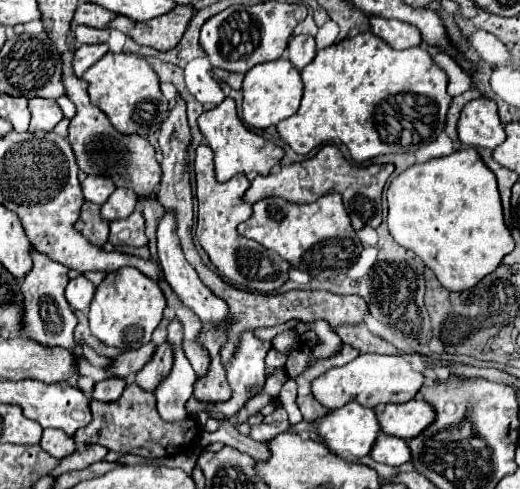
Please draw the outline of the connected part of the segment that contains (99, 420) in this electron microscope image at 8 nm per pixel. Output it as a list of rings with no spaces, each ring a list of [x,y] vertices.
[[[136,384],[126,386],[124,394],[116,402],[90,402],[92,410],[92,422],[84,428],[78,428],[74,434],[76,448],[82,448],[86,444],[100,444],[114,452],[128,452],[128,454],[140,454],[140,456],[174,456],[188,448],[200,428],[196,418],[188,418],[186,422],[162,422],[156,406],[154,406],[154,394],[142,392]]]

